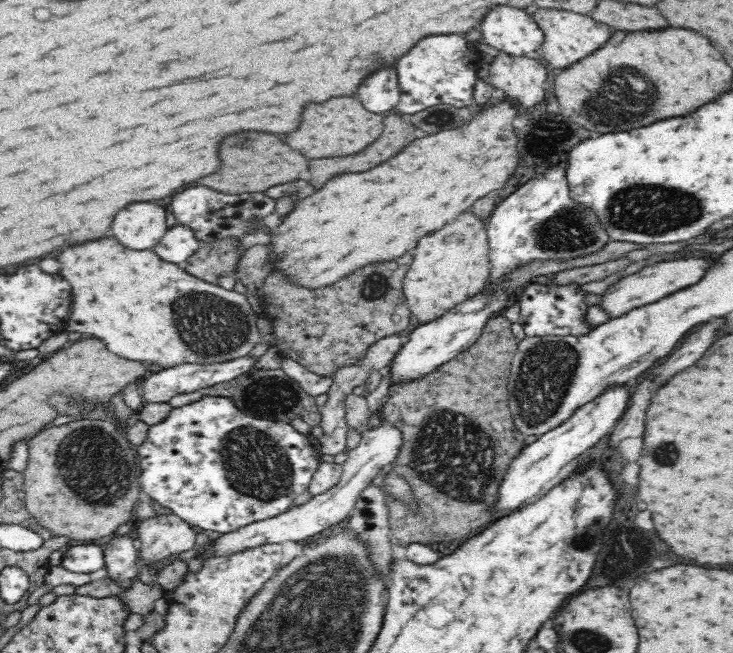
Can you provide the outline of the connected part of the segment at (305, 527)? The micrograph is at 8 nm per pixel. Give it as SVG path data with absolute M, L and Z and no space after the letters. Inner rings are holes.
M380 416L378 428L364 432L359 445L350 449L347 453L348 458L343 464L340 480L332 488L318 494L316 497L312 497L302 505L290 507L282 514L278 514L278 516L244 526L244 528L234 532L222 533L218 539L205 545L205 552L195 557L204 560L208 555L225 555L231 551L244 550L246 547L255 547L266 543L301 542L314 537L325 529L346 521L350 517L352 507L358 498L360 490L370 481L378 479L378 474L380 474L382 468L396 460L398 454L401 453L402 442L404 442L402 429L398 429L390 421L384 420Z

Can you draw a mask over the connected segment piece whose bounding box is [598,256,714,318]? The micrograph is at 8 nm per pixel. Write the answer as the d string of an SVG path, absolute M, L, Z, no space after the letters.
M684 256L678 260L666 260L666 262L652 263L650 266L642 267L637 273L624 275L616 283L609 288L600 297L601 302L598 305L606 307L610 318L616 318L625 315L630 310L647 306L652 302L657 302L678 292L684 290L688 286L698 284L704 274L712 268L714 260L712 258L704 258L704 256Z

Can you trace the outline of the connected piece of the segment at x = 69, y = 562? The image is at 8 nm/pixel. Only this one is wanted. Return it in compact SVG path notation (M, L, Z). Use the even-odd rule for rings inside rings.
M88 542L80 545L70 545L62 554L60 566L76 574L92 575L105 568L103 547Z

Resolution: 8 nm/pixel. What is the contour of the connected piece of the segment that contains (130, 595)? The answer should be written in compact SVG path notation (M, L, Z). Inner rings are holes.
M140 579L134 582L129 590L123 590L117 594L117 599L129 610L130 613L143 615L154 610L154 602L164 596L162 586L154 581L154 584L144 584Z

